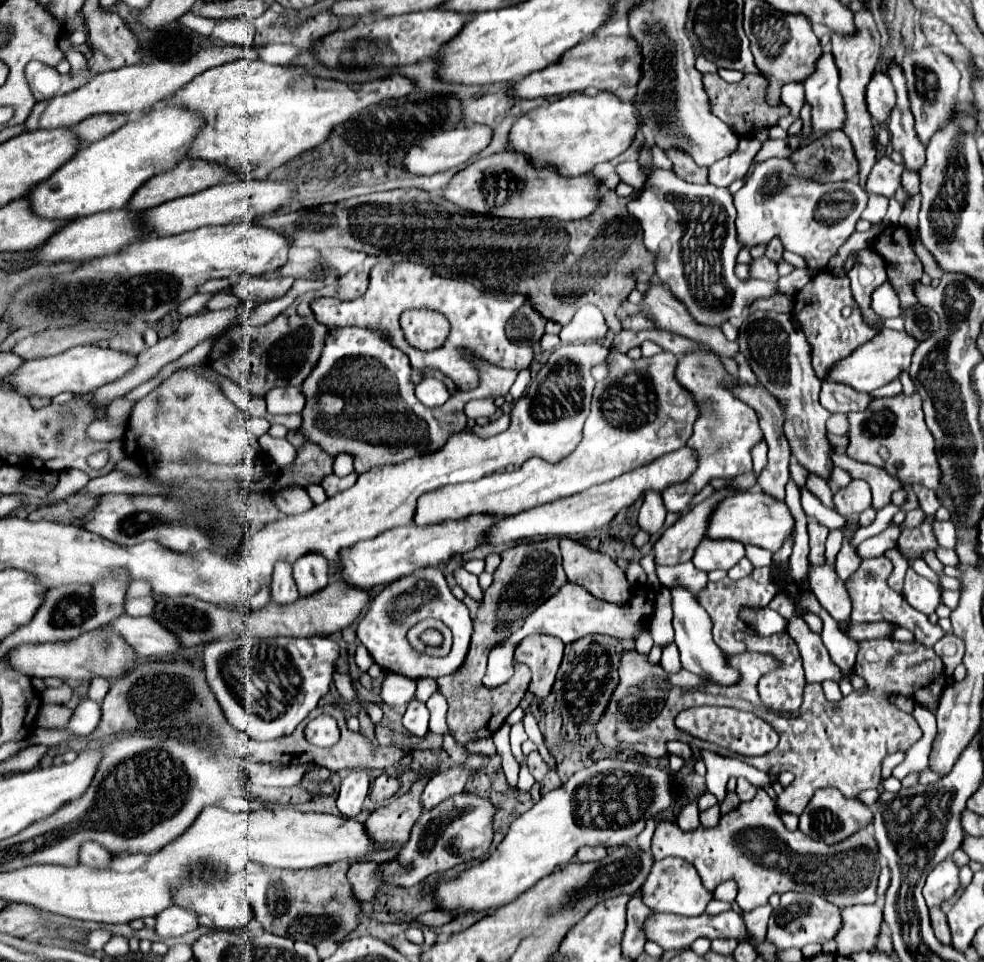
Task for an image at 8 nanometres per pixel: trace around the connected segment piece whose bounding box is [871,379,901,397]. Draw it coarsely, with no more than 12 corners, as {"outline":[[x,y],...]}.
{"outline":[[895,379],[873,391],[873,397],[893,397],[901,393],[901,383]]}

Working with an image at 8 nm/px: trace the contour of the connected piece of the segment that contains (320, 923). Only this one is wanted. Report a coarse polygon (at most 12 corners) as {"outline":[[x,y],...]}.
{"outline":[[351,863],[257,867],[255,919],[273,935],[341,943],[359,903]]}

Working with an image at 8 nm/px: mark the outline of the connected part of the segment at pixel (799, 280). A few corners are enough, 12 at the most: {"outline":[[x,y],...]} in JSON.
{"outline":[[807,267],[777,281],[781,293],[795,295],[811,279]]}

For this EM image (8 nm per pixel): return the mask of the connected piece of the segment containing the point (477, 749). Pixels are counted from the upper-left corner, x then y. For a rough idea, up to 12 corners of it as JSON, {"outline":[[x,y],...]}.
{"outline":[[491,737],[465,743],[467,753],[487,759],[497,755]]}

